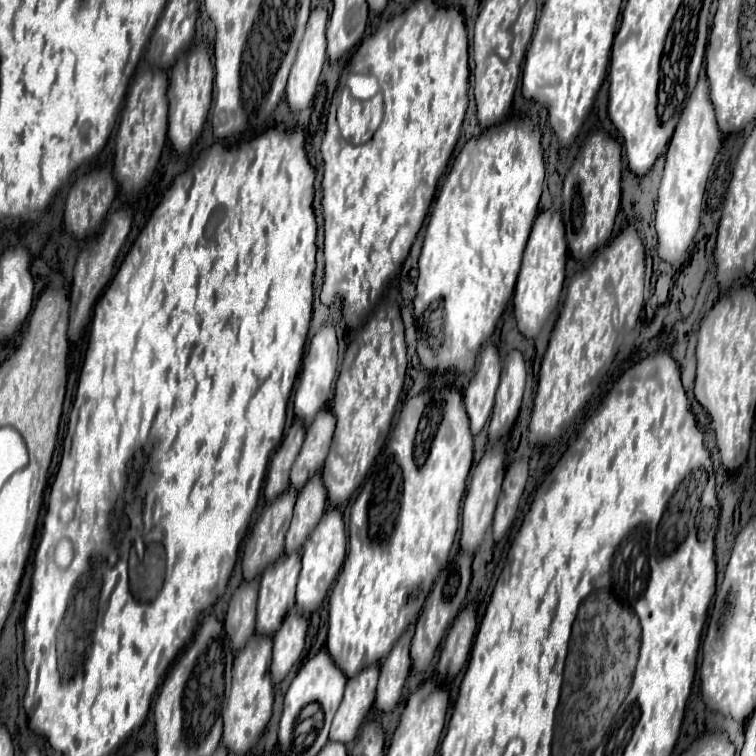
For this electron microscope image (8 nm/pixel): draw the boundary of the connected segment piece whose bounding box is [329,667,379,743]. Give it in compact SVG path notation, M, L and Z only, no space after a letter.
M367 667L367 671L361 671L355 679L347 679L343 701L331 723L329 741L351 743L357 737L357 731L373 705L377 677L379 667Z

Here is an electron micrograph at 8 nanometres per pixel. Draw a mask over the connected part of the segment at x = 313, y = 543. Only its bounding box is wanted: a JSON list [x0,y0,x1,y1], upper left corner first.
[297,505,347,615]

